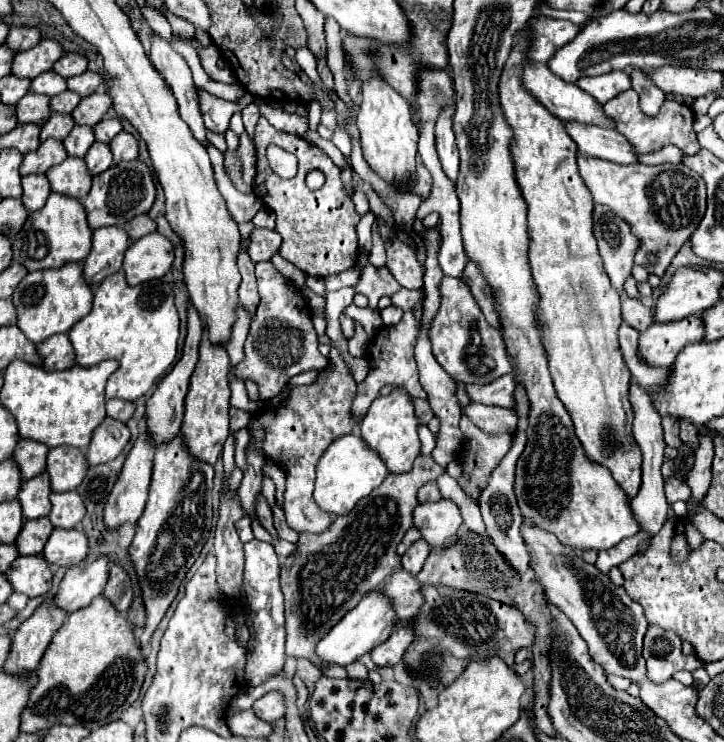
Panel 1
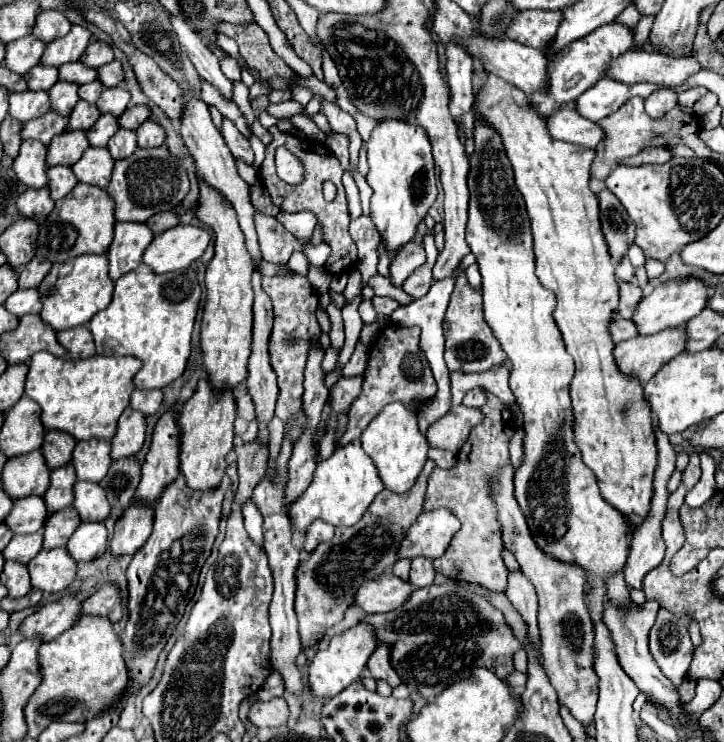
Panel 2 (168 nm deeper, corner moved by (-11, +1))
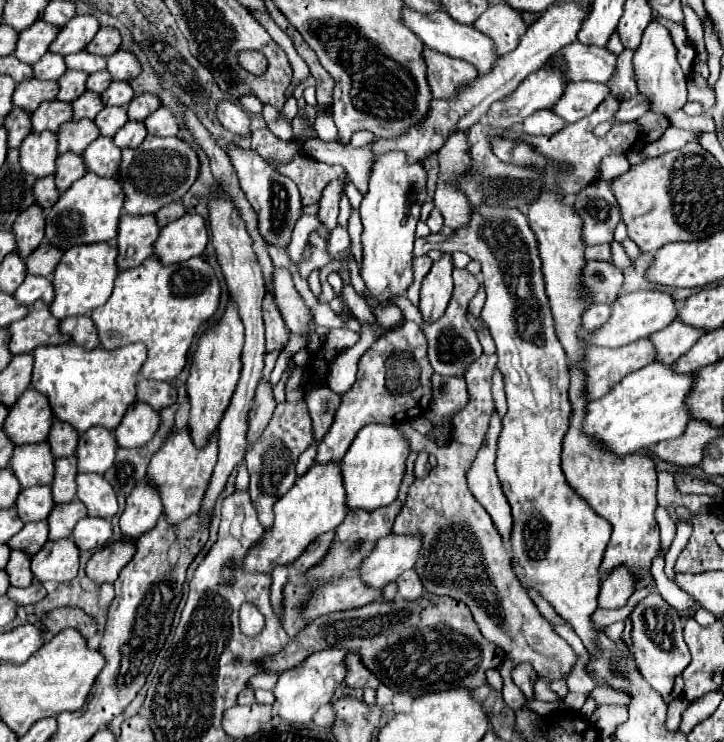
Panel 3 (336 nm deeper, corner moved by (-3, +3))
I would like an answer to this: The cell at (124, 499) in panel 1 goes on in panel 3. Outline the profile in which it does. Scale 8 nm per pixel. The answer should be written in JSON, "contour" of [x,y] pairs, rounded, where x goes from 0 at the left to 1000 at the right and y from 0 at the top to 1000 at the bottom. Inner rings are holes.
{"contour":[[[160,729],[155,737],[144,737],[141,743],[130,745],[124,756],[119,759],[119,775],[133,786],[157,786],[163,780],[163,772],[185,748],[185,737],[177,737],[174,732]]]}

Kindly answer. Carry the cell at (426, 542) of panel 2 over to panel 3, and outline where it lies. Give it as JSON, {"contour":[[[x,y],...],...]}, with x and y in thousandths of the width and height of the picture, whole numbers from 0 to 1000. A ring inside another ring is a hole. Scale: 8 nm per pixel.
{"contour":[[[536,721],[525,726],[517,743],[494,764],[497,780],[514,794],[530,794],[558,770],[569,767],[580,743],[575,721]]]}

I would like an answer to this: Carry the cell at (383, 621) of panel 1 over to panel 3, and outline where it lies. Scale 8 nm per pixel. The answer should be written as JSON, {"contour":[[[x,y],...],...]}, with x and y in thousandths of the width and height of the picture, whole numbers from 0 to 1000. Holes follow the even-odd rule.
{"contour":[[[464,875],[439,877],[439,880],[431,880],[428,885],[423,885],[409,899],[392,904],[384,912],[384,920],[378,926],[378,939],[384,947],[384,964],[398,974],[425,977],[431,972],[434,961],[445,950],[456,947],[464,926],[475,918],[475,910],[478,910],[475,885],[478,885],[478,877],[464,877]]]}

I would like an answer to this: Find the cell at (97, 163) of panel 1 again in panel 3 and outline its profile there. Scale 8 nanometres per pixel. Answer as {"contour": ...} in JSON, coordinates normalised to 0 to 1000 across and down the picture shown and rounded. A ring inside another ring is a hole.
{"contour":[[[177,163],[160,182],[157,182],[157,193],[163,198],[191,198],[199,187],[202,187],[204,177],[202,177],[202,168],[199,163]]]}

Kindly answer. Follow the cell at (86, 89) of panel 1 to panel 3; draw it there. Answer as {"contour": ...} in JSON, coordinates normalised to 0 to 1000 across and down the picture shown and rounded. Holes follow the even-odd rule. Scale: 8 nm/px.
{"contour":[[[160,69],[157,74],[149,77],[149,96],[155,98],[157,106],[163,109],[180,109],[188,106],[196,98],[196,88],[191,82],[191,77],[180,69]]]}

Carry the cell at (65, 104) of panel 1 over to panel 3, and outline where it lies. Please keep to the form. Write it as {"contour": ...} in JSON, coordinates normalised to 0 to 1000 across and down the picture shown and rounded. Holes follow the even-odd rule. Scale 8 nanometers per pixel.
{"contour":[[[146,93],[138,96],[138,98],[127,98],[127,101],[122,104],[122,120],[124,120],[124,123],[133,123],[133,125],[146,123],[152,112],[155,112],[155,101],[152,101]]]}

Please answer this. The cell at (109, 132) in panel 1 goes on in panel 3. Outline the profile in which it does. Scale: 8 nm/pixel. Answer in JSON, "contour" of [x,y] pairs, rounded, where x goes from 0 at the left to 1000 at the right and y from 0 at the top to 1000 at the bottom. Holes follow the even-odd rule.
{"contour":[[[196,125],[196,128],[188,128],[180,142],[177,142],[177,160],[193,160],[199,163],[207,152],[213,152],[218,144],[221,144],[221,133],[218,128],[213,125]]]}

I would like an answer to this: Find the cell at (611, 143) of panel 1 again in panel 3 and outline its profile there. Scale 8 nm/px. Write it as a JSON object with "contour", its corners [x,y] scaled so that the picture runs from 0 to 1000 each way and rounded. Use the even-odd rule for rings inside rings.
{"contour":[[[746,147],[721,166],[721,177],[727,182],[765,182],[773,171],[779,171],[779,160],[760,147]]]}

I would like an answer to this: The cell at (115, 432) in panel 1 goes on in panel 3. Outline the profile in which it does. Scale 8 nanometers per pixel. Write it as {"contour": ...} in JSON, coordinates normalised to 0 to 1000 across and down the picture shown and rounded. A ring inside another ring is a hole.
{"contour":[[[188,540],[177,549],[166,575],[160,575],[160,592],[166,602],[196,602],[204,597],[221,573],[221,557],[204,543]]]}

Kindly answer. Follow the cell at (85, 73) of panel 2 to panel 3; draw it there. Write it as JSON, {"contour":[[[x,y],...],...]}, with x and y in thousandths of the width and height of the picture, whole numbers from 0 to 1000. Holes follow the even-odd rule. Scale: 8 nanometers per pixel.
{"contour":[[[110,69],[110,71],[99,71],[91,74],[91,90],[94,93],[110,93],[119,98],[133,98],[146,93],[146,77],[144,74],[130,74],[122,69]]]}

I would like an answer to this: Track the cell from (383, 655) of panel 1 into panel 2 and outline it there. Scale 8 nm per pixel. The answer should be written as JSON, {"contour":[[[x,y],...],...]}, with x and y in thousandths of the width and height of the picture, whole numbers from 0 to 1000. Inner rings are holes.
{"contour":[[[525,867],[514,880],[514,885],[508,888],[508,902],[514,904],[517,915],[530,915],[539,920],[539,926],[547,926],[552,923],[552,912],[541,899],[539,880],[541,880],[541,867],[530,867],[530,869]]]}

